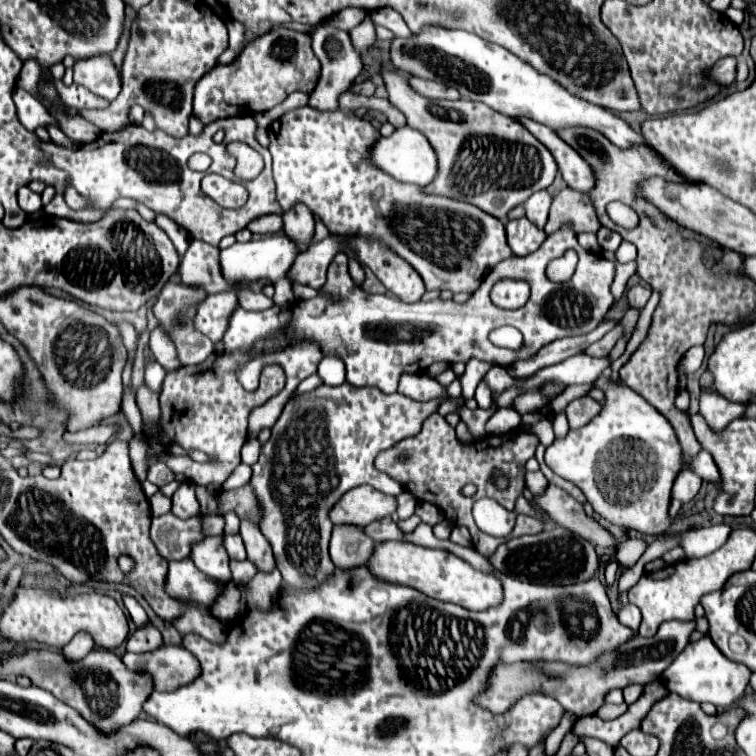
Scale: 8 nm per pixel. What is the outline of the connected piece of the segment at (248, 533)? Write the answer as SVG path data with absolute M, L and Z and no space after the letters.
M242 520L240 524L240 536L244 538L246 550L248 550L248 560L256 564L258 572L272 572L276 568L272 548L260 528L252 520Z

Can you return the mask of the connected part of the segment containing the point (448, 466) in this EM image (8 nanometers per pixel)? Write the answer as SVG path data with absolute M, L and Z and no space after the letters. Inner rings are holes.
M432 414L424 420L422 430L412 436L406 438L388 450L382 450L374 462L374 466L386 474L390 474L396 482L402 484L404 490L408 490L418 502L432 502L434 506L438 506L446 520L450 520L454 526L466 526L470 530L472 536L472 546L474 550L478 550L482 556L492 556L494 550L504 544L508 538L494 538L484 534L472 518L472 504L478 498L494 498L498 504L502 504L506 510L514 510L516 498L522 496L524 492L524 464L534 456L534 450L538 446L538 436L528 432L526 428L516 428L508 434L502 436L486 436L482 440L470 442L470 444L462 444L456 434L454 428L440 416L440 414ZM400 452L408 452L408 460L398 460ZM494 470L502 470L508 480L510 486L508 490L500 492L492 482L490 476ZM464 484L476 484L478 492L472 498L464 498L460 494L460 488Z

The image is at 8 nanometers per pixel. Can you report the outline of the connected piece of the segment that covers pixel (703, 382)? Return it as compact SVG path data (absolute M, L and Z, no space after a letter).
M706 370L700 378L700 414L708 420L714 430L722 430L734 418L740 418L746 412L746 406L726 400L712 388L712 384L714 376Z

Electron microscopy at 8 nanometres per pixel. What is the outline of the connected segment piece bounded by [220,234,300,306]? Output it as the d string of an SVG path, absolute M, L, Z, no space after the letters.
M270 234L260 240L250 240L250 242L236 242L234 246L222 250L220 254L220 266L222 274L228 282L242 282L242 280L258 280L258 278L270 278L274 282L276 294L274 294L274 304L278 306L290 306L294 302L292 294L292 284L286 278L288 268L296 260L300 250L296 248L296 242L292 242L286 234Z

